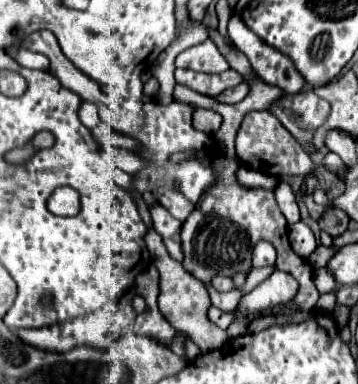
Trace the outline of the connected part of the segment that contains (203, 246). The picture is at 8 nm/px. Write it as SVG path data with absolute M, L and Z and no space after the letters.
M208 30L209 38L217 45L221 54L228 61L230 67L236 70L243 78L250 82L250 94L238 104L224 104L224 102L217 102L210 96L202 96L196 94L194 90L176 84L174 88L174 98L180 102L186 102L194 108L210 108L214 112L218 112L224 120L220 130L214 134L218 146L220 146L220 154L216 154L214 164L216 170L220 170L220 182L216 182L216 188L210 190L210 194L214 194L214 208L210 216L204 216L200 212L200 208L196 206L194 212L186 218L186 222L182 224L182 232L180 232L180 242L182 242L182 252L184 252L184 270L190 272L194 278L198 278L202 284L210 286L214 276L228 276L232 278L238 272L248 272L252 270L252 250L260 240L272 242L278 258L276 258L276 270L288 272L296 278L298 282L298 292L296 296L288 302L300 310L312 310L316 300L320 298L314 282L312 282L312 266L304 264L306 260L300 258L298 254L294 254L294 250L290 248L288 242L288 224L284 220L284 216L280 214L280 208L276 206L274 200L274 192L272 190L264 190L264 188L244 188L236 182L236 170L238 170L238 162L236 152L234 152L234 138L236 132L240 128L240 122L244 118L244 114L252 112L252 110L270 110L270 106L280 100L286 92L280 90L278 86L266 84L253 73L247 57L239 50L232 48L232 44L228 40L224 40L220 36L218 30Z

